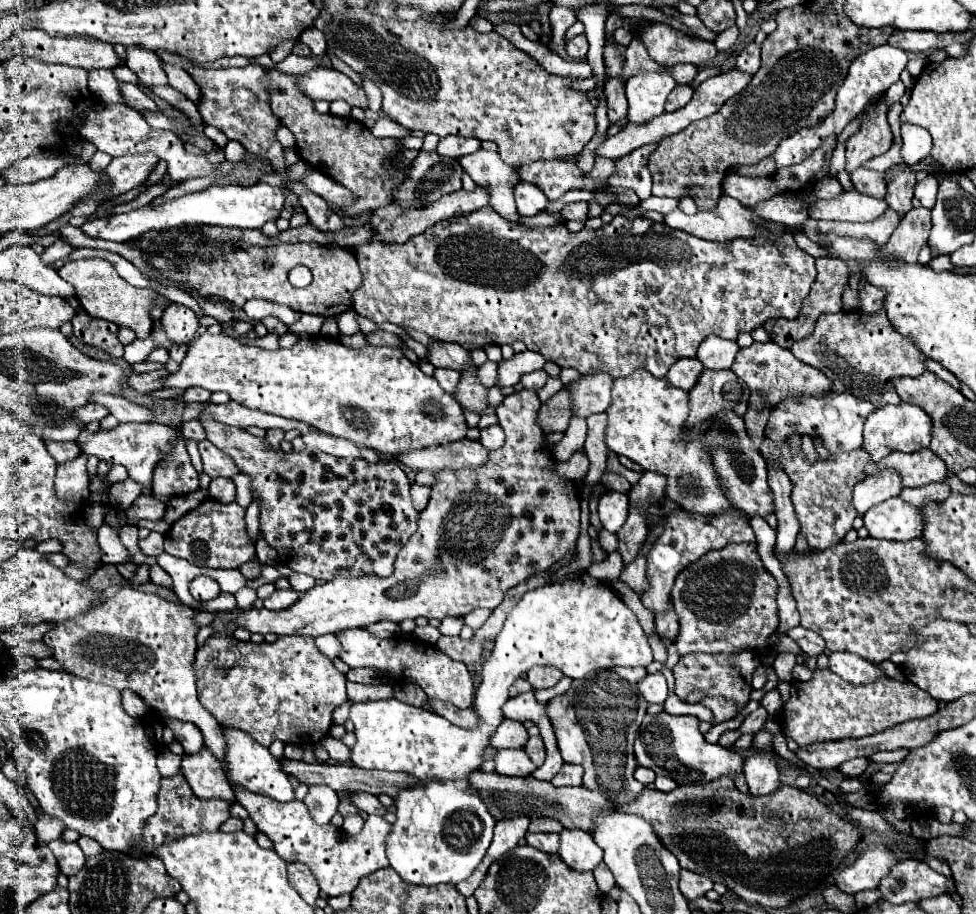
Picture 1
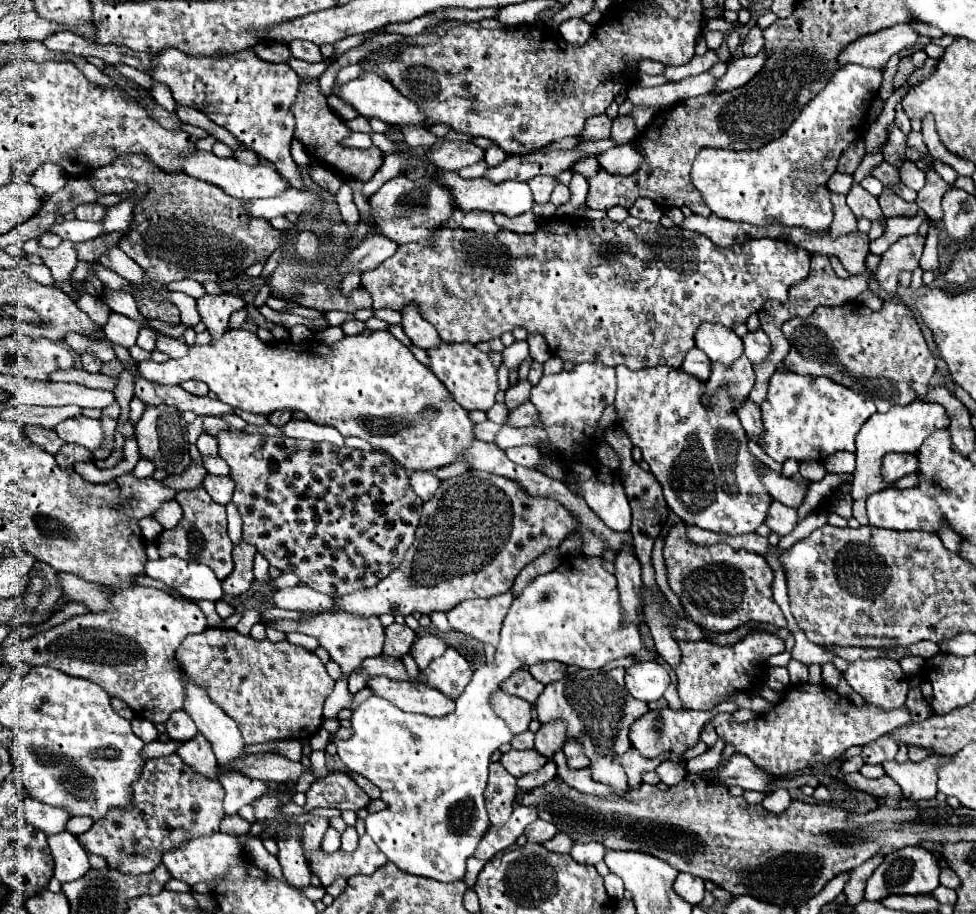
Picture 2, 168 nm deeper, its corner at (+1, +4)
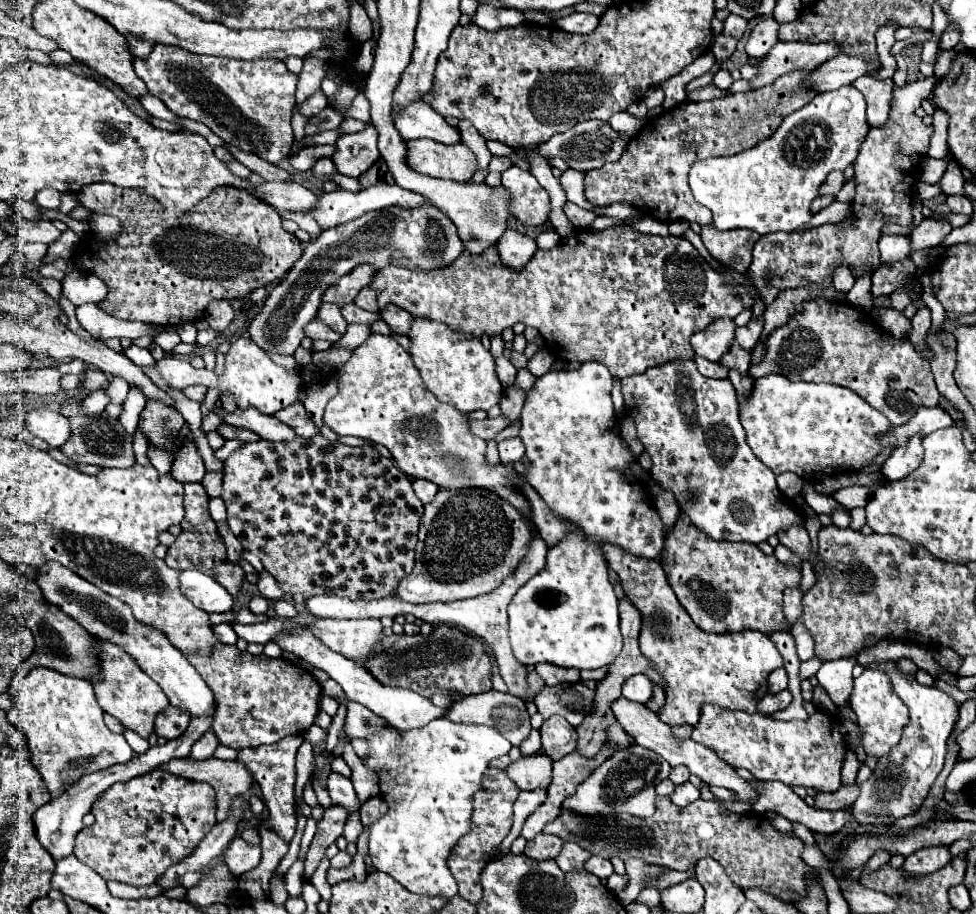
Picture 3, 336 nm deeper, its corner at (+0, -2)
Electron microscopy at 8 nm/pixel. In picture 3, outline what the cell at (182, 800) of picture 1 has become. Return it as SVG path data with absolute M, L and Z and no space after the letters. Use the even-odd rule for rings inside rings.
M151 770L129 782L117 782L105 794L97 796L91 806L95 822L77 834L75 856L95 870L103 880L117 880L129 886L149 886L153 884L169 866L187 858L201 838L215 826L215 790L209 784L189 782L187 778L173 776L163 770Z

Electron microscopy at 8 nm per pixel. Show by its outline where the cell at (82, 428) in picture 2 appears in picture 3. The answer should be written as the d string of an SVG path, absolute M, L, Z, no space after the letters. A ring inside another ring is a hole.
M47 406L29 410L25 414L25 418L23 418L23 424L33 436L45 440L49 446L57 446L59 448L71 436L69 420L61 412L57 412L53 408L47 408Z

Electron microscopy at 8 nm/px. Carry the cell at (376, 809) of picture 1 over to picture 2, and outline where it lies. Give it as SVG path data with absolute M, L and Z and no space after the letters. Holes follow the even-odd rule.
M334 772L314 782L306 792L308 808L336 808L336 810L362 810L370 804L370 796L344 772Z

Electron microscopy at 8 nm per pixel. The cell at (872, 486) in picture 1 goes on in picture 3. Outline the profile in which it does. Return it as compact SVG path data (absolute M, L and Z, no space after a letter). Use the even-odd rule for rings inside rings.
M917 434L917 438L909 438L909 446L899 446L893 450L893 454L883 464L883 474L887 480L901 480L913 470L917 470L923 462L923 438Z

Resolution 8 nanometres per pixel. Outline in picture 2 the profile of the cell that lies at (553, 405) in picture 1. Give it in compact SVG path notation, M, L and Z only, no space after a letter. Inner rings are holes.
M524 402L520 408L516 408L514 412L510 412L510 418L508 420L510 420L512 426L532 426L540 418L538 418L536 406L532 402Z

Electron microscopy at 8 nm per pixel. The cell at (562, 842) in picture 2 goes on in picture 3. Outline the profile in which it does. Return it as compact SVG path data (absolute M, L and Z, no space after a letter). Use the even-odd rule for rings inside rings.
M565 842L561 854L555 858L555 862L561 870L569 872L569 870L581 870L589 858L591 858L591 854L585 848L577 846L575 842Z

